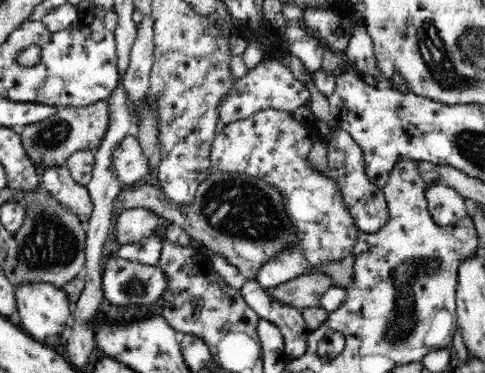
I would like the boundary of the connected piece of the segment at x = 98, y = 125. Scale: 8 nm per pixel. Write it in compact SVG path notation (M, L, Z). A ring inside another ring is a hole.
M106 101L95 102L89 106L63 107L53 117L49 119L25 126L21 132L25 153L29 155L31 163L36 167L66 165L67 160L78 151L97 150L101 140L105 136L105 131L109 128L109 106Z

